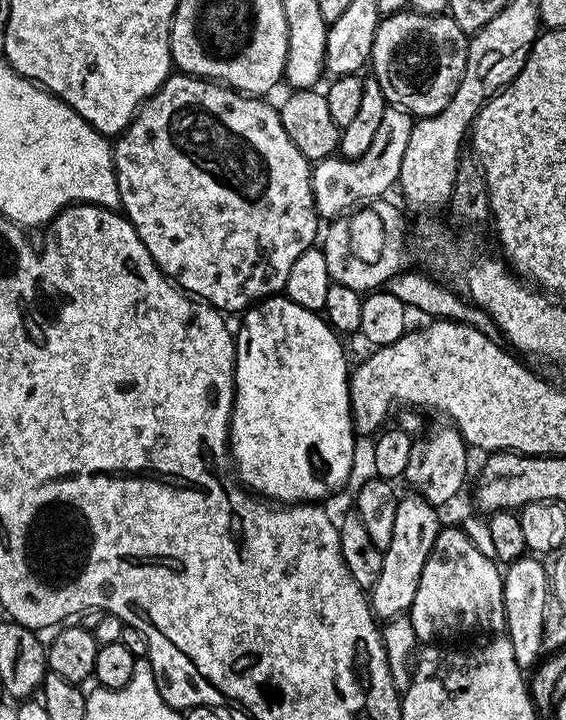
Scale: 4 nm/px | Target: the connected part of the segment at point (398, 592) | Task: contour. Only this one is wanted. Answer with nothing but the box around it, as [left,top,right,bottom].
[370,494,440,622]

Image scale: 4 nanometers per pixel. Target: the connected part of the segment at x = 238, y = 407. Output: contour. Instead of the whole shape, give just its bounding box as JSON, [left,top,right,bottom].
[228,294,357,505]

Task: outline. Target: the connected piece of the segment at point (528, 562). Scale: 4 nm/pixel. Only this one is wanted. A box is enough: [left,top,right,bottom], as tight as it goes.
[503,554,550,670]

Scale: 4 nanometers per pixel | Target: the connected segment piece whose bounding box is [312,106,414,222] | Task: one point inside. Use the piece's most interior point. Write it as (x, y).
(339, 185)

